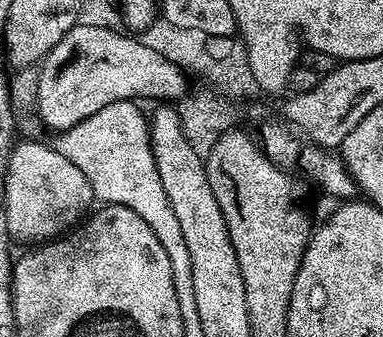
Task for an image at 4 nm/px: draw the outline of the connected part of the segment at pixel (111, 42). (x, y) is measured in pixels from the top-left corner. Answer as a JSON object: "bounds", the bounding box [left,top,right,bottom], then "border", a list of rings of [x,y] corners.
{"bounds":[35,24,188,132],"border":[[[77,24],[69,32],[65,32],[65,36],[61,36],[61,40],[47,53],[47,57],[38,67],[39,87],[35,90],[35,98],[39,101],[39,114],[49,129],[62,132],[73,128],[114,102],[159,98],[155,100],[171,104],[176,101],[174,98],[182,99],[188,93],[188,75],[184,67],[171,63],[158,52],[153,52],[138,37],[127,32],[118,34],[119,32],[118,29],[102,24]]]}

